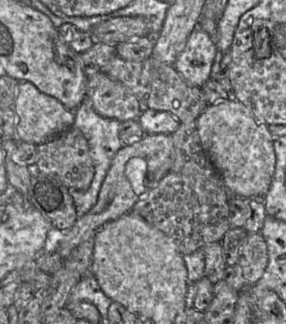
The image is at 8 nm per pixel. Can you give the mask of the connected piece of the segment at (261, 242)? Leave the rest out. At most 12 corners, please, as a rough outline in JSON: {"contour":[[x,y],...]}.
{"contour":[[247,233],[237,263],[247,288],[268,265],[261,233]]}

